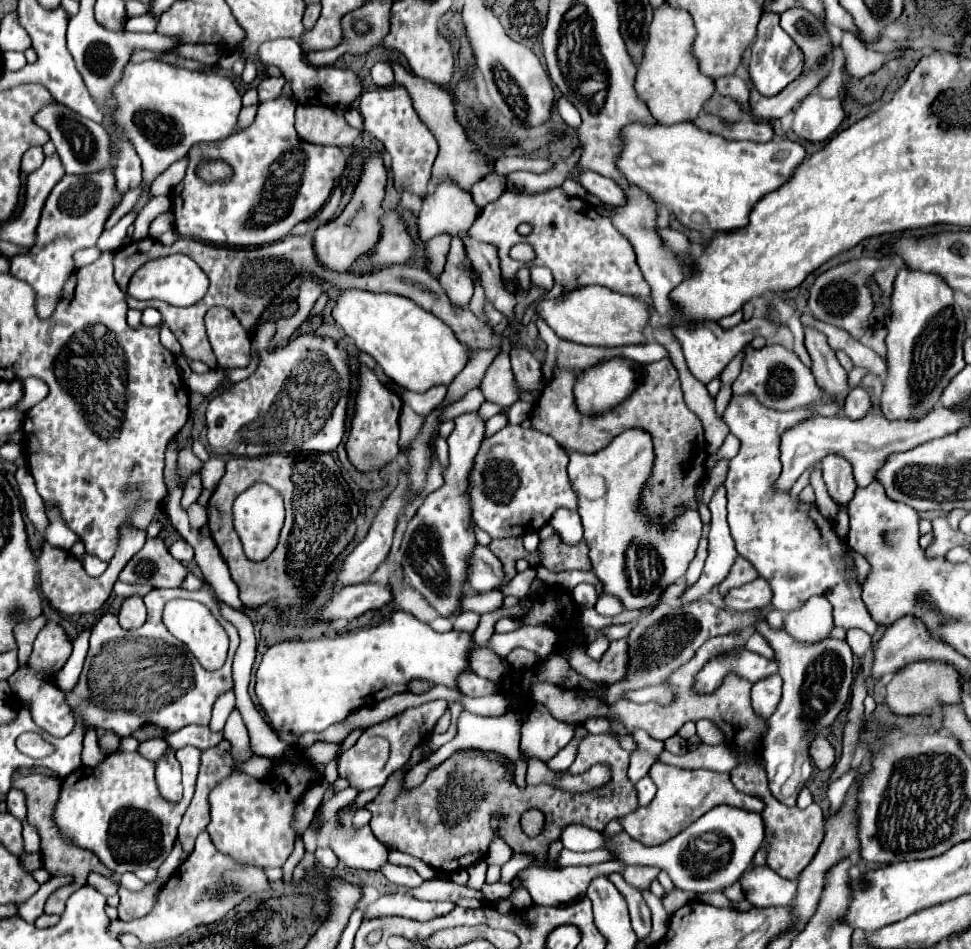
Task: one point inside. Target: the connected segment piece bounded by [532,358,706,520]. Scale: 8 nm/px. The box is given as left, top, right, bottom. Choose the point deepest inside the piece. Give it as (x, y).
(657, 405)

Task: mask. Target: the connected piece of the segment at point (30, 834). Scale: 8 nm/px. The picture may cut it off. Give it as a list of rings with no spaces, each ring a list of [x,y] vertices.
[[[24,820],[24,852],[26,854],[34,854],[34,852],[40,852],[40,838],[36,834],[36,830],[32,826],[28,826],[28,822]]]

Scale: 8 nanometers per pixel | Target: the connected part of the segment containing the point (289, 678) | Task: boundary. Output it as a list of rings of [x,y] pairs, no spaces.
[[[394,612],[390,620],[371,628],[362,628],[348,636],[324,638],[312,642],[280,642],[266,650],[256,672],[256,696],[276,730],[286,730],[294,734],[304,732],[324,732],[330,724],[342,722],[352,710],[370,706],[394,694],[410,692],[414,680],[426,682],[430,686],[446,686],[458,690],[458,676],[462,672],[472,672],[468,664],[470,652],[476,648],[472,634],[450,630],[434,632],[428,624],[420,622],[408,612]]]

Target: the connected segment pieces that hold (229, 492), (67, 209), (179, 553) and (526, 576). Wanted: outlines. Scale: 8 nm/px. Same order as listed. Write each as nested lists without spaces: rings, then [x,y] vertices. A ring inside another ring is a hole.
[[[304,452],[300,456],[268,454],[258,458],[230,458],[226,462],[226,474],[218,482],[208,504],[210,534],[230,568],[232,580],[240,588],[240,600],[250,610],[270,604],[280,616],[294,608],[304,608],[314,598],[340,552],[352,542],[356,534],[354,518],[358,518],[358,504],[352,498],[334,456],[318,452]],[[254,482],[266,482],[276,488],[286,506],[286,522],[280,532],[280,542],[262,562],[252,562],[244,556],[232,522],[232,504],[236,496],[248,490]]]
[[[108,168],[92,174],[66,174],[46,198],[34,246],[28,248],[28,252],[10,258],[10,274],[28,282],[36,290],[36,311],[40,318],[48,318],[54,312],[64,282],[74,270],[72,252],[96,246],[100,226],[106,224],[118,202],[114,182],[114,174]]]
[[[176,540],[172,546],[170,546],[170,554],[180,560],[180,562],[190,562],[194,560],[194,548],[186,542],[186,540]]]
[[[528,568],[518,572],[516,576],[502,589],[504,596],[516,596],[522,599],[528,595],[530,584],[536,577],[536,569]]]

